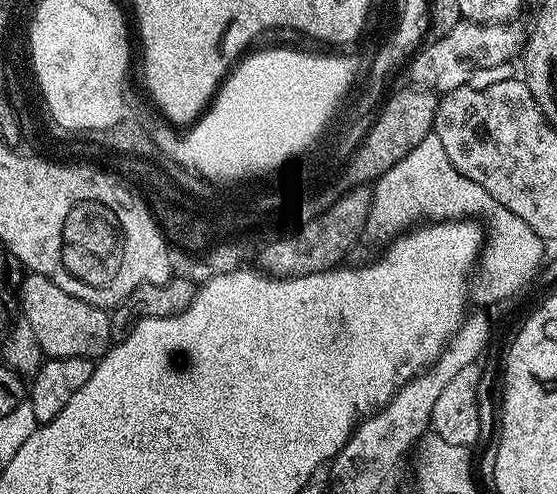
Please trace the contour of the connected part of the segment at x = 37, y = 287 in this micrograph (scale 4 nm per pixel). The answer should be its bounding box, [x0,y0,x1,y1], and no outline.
[19,273,112,360]

